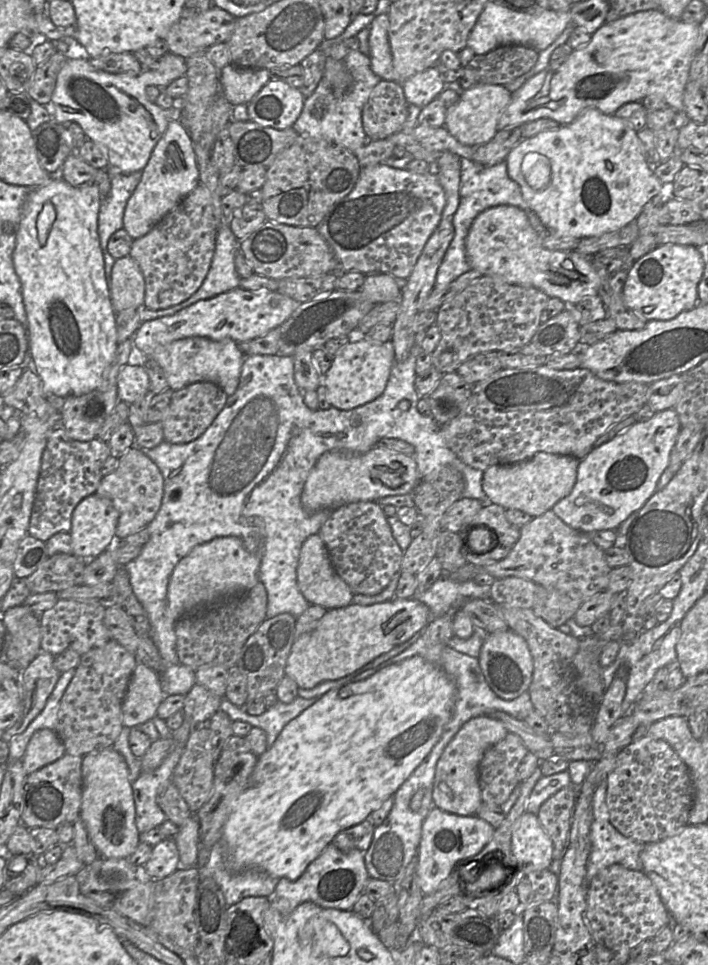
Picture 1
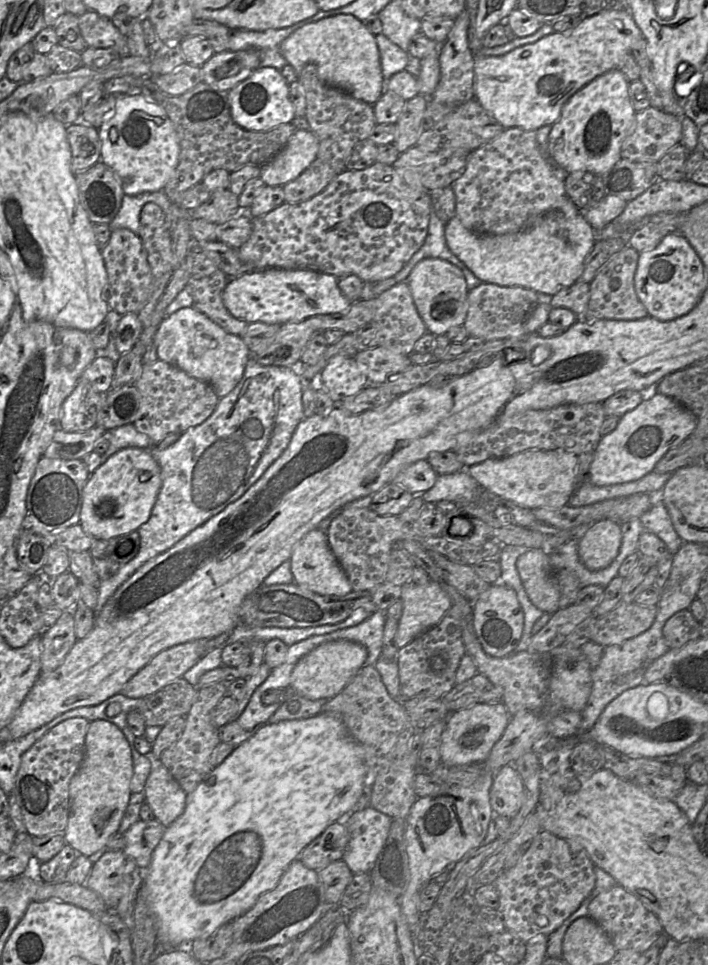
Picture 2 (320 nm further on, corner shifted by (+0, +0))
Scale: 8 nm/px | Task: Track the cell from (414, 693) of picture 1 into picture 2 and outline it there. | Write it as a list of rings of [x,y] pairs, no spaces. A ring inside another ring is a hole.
[[[319,714],[306,719],[266,723],[249,739],[236,746],[233,752],[203,779],[196,789],[187,794],[184,812],[167,828],[153,851],[149,867],[144,871],[143,885],[146,899],[155,916],[157,942],[167,947],[185,946],[195,939],[211,936],[220,926],[247,912],[258,898],[274,889],[287,868],[298,859],[304,847],[331,823],[350,815],[365,791],[367,767],[362,746],[347,732],[342,720],[334,715]]]

